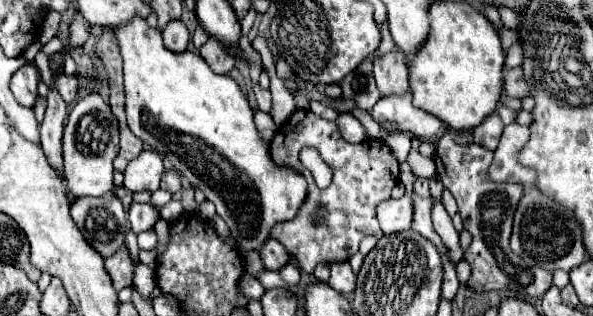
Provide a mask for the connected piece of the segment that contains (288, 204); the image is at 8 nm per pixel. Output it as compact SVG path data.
M133 16L129 22L107 28L105 32L111 32L117 38L123 58L127 124L133 134L141 138L145 146L163 154L183 178L217 206L217 214L227 222L237 244L257 250L269 238L269 228L275 222L291 220L297 214L297 208L305 198L305 178L291 168L277 168L277 164L269 160L269 146L261 140L253 124L253 108L231 76L215 74L195 52L167 50L161 32L151 28L141 16Z

